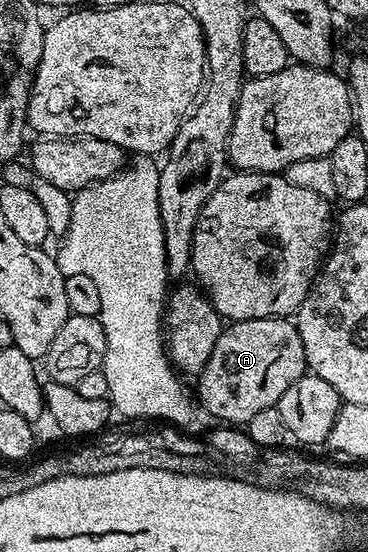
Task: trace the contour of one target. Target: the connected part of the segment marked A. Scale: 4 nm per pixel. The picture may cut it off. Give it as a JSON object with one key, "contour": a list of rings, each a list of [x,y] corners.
{"contour":[[[272,316],[258,320],[238,320],[230,323],[222,331],[219,342],[215,342],[215,350],[207,358],[201,368],[197,381],[196,399],[217,419],[229,426],[244,426],[259,410],[274,407],[283,398],[283,394],[296,380],[306,375],[307,365],[303,338],[299,338],[299,330],[292,319]]]}

